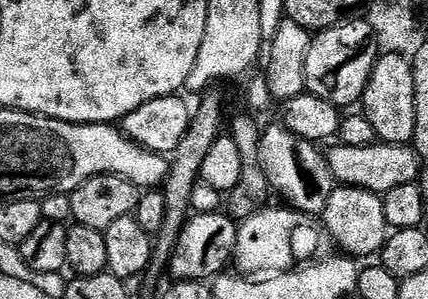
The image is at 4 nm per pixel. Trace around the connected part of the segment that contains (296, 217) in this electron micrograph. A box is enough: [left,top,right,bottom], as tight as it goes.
[233,205,325,272]

